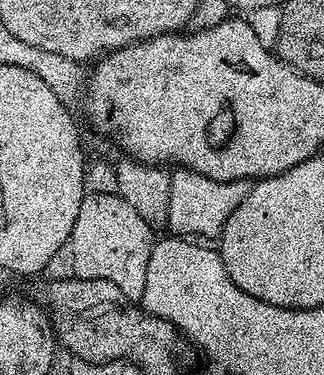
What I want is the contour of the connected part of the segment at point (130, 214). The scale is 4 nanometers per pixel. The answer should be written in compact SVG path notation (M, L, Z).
M88 192L81 203L81 211L77 211L77 223L73 223L69 250L71 249L71 265L76 274L89 279L109 279L121 287L121 291L129 299L142 298L145 291L145 271L149 263L149 255L153 244L153 227L118 192Z

